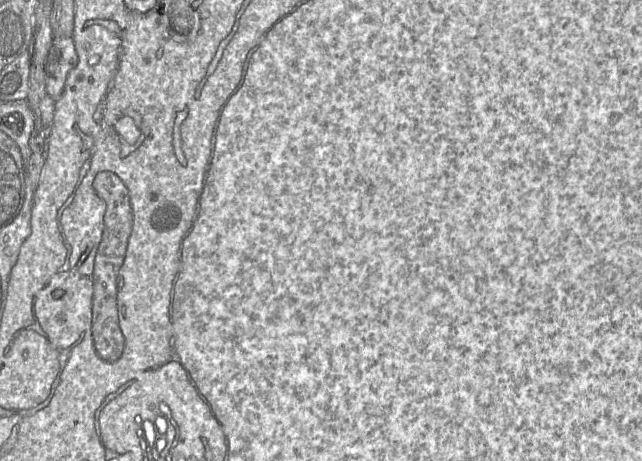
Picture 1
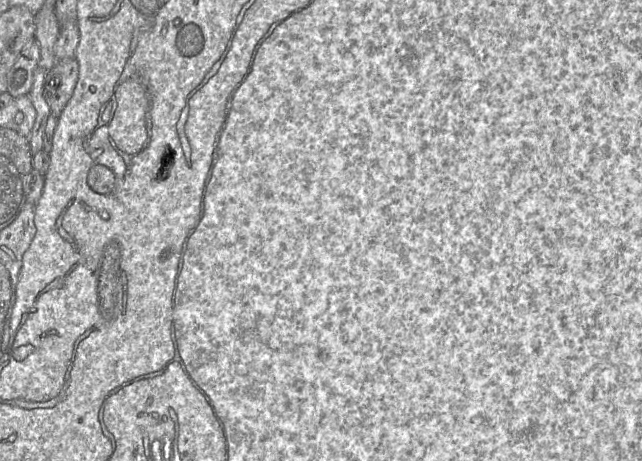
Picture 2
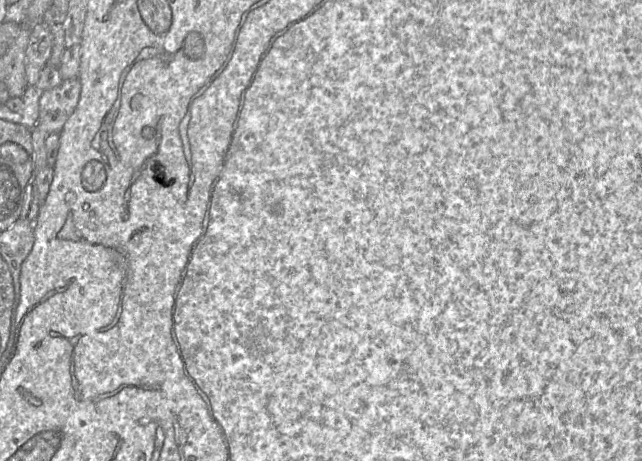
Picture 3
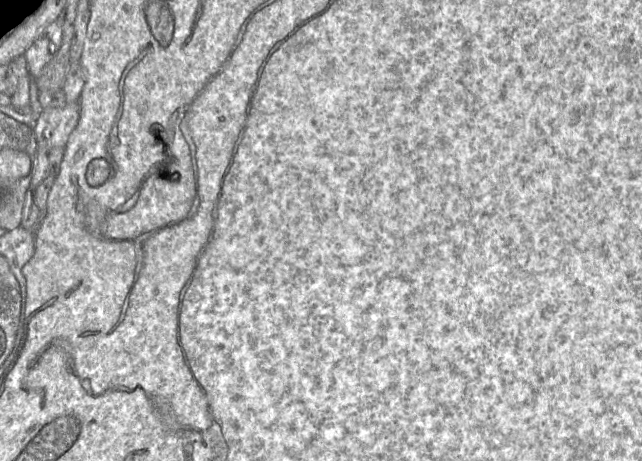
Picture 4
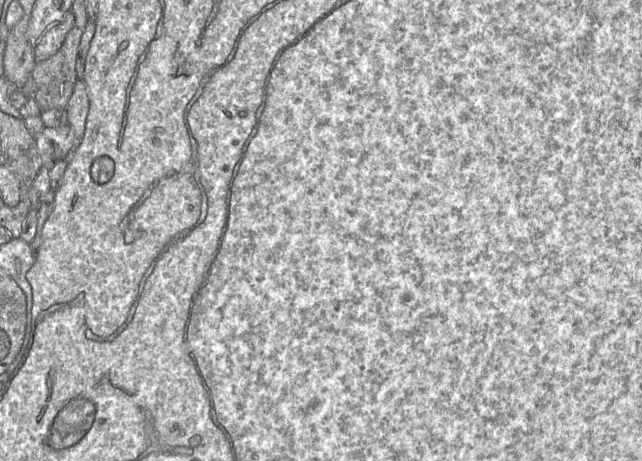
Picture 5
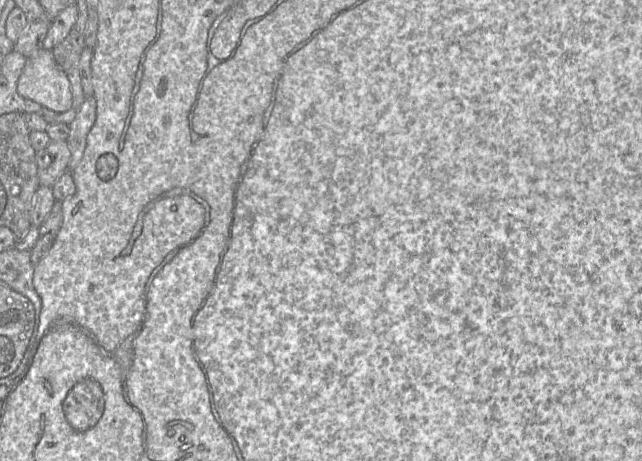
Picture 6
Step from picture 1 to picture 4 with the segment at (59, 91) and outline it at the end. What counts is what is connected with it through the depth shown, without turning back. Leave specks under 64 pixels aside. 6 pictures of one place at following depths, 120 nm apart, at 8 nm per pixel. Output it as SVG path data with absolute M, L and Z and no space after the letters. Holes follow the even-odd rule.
M67 103L61 108L40 109L33 125L38 149L48 153L55 147L64 148L78 121L78 103Z

